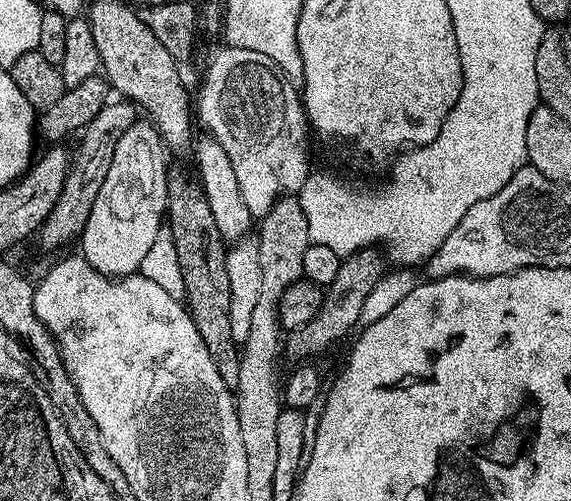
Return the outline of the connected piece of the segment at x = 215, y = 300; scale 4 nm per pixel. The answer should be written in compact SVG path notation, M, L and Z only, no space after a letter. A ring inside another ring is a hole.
M173 164L168 170L168 208L166 210L166 227L174 235L174 247L178 255L178 267L184 280L183 300L194 319L194 327L198 327L198 335L202 335L202 343L210 351L214 363L218 367L218 375L229 386L235 386L238 379L241 350L234 334L230 332L230 278L226 275L226 259L228 249L224 236L218 231L218 223L214 223L214 215L210 211L210 203L206 203L206 191L200 186L199 176L191 168Z

